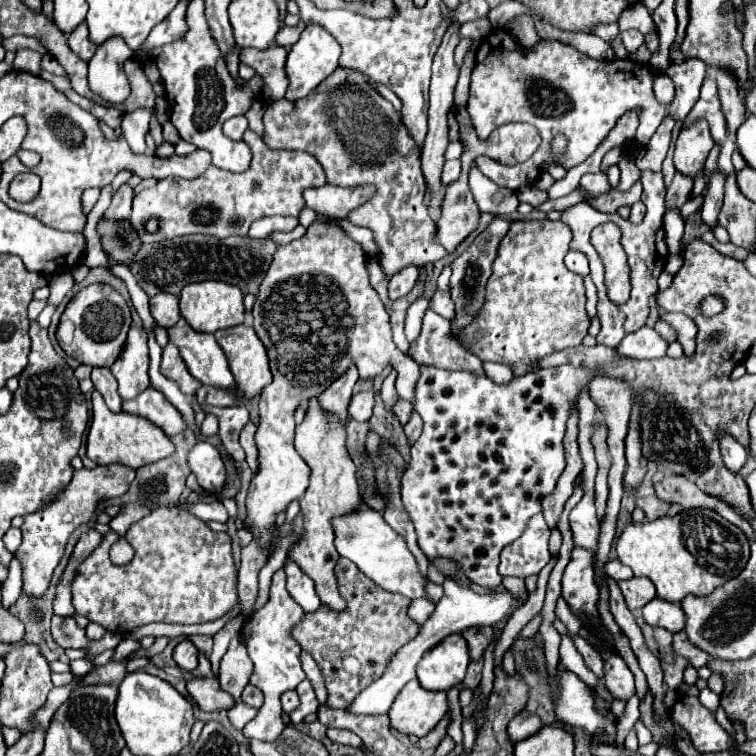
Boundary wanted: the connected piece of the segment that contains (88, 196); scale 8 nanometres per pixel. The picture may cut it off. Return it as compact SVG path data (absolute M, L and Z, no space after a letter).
M97 188L83 192L83 212L85 212L85 214L89 214L91 208L95 206L95 202L97 202L97 198L99 198L99 192L101 192L101 190L97 190Z

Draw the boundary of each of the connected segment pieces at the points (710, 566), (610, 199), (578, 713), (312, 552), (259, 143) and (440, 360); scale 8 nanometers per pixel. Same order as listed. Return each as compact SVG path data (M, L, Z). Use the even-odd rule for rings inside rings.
M691 508L689 512L681 512L673 518L663 516L653 522L629 524L617 540L617 554L619 560L633 570L635 576L649 578L657 588L657 596L667 602L681 602L687 594L695 594L695 596L711 594L727 580L739 576L739 572L743 572L751 556L749 538L743 534L743 530L733 526L731 522L727 522L715 510L709 508Z
M637 182L635 186L631 186L625 192L621 192L617 188L611 188L605 194L599 194L599 196L589 196L587 190L581 188L581 186L579 186L579 190L583 192L585 202L599 212L617 212L619 206L631 206L641 198L641 182Z
M557 672L559 678L559 700L555 704L555 714L561 722L567 722L571 726L579 726L593 736L599 732L607 732L607 738L603 738L605 744L615 746L615 716L603 716L595 710L595 700L591 696L589 686L579 680L573 672Z
M317 398L309 400L307 416L303 424L295 428L295 448L311 468L311 480L305 496L301 498L301 512L305 514L305 538L289 552L289 556L315 582L315 592L321 604L333 612L343 612L347 604L337 590L337 578L333 572L339 552L333 544L335 530L331 520L335 516L347 516L351 510L357 512L361 508L361 496L355 480L355 464L345 448L345 428L335 420L335 416L319 408Z
M251 130L245 132L243 142L253 152L247 172L235 174L209 166L199 178L163 178L153 188L135 194L129 222L139 232L139 238L143 242L161 242L185 234L247 236L251 222L257 218L273 214L297 218L305 206L303 190L325 184L321 164L307 152L275 152Z
M427 310L415 344L409 344L409 356L419 364L431 364L443 370L481 372L481 360L463 344L449 336L449 322Z

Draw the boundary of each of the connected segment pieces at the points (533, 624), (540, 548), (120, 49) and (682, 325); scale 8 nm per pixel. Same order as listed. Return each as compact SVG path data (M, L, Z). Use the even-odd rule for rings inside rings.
M537 612L537 616L531 618L531 620L523 626L523 630L519 632L519 638L531 638L531 636L535 636L537 630L539 630L539 626L541 626L541 620L543 620L543 614Z
M537 514L529 520L525 534L503 548L501 552L501 564L499 574L505 576L517 576L527 578L533 574L539 574L541 568L551 560L547 542L549 542L551 530L545 524L543 516Z
M111 38L97 48L89 60L89 88L111 104L119 104L129 96L129 82L123 74L123 62L133 52L123 44L123 38Z
M655 304L655 308L657 308L659 316L677 332L677 340L683 344L685 356L693 358L693 354L695 354L695 336L697 336L695 322L689 316L683 316L683 314L665 314L657 304Z

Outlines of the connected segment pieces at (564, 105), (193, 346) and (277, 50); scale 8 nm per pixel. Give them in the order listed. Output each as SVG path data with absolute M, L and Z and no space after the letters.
M491 32L477 50L477 62L471 74L467 102L467 110L477 136L481 140L487 140L487 136L503 124L525 122L533 124L539 130L541 148L537 148L537 152L527 161L515 166L501 166L489 158L477 160L477 166L495 184L517 190L523 184L535 182L541 164L547 162L551 156L549 144L555 134L561 132L569 138L569 146L563 154L563 166L569 170L587 160L607 138L615 122L631 110L639 110L639 128L633 140L645 146L665 118L673 118L675 122L679 122L689 114L689 110L695 106L695 100L699 100L699 88L705 72L707 66L695 58L689 58L681 66L671 64L667 68L667 76L671 76L675 84L675 98L671 100L671 104L661 104L659 100L655 100L651 68L645 64L633 62L629 58L593 60L573 46L555 40L543 40L535 46L535 52L525 54L509 32Z
M183 318L175 326L167 328L167 334L169 342L179 348L183 362L199 382L221 388L235 386L227 358L213 334L195 332Z
M271 46L267 50L257 50L257 48L243 48L241 52L241 62L251 66L259 76L265 80L265 100L279 100L285 96L285 90L289 86L287 74L285 74L285 60L287 60L287 50L281 46Z

